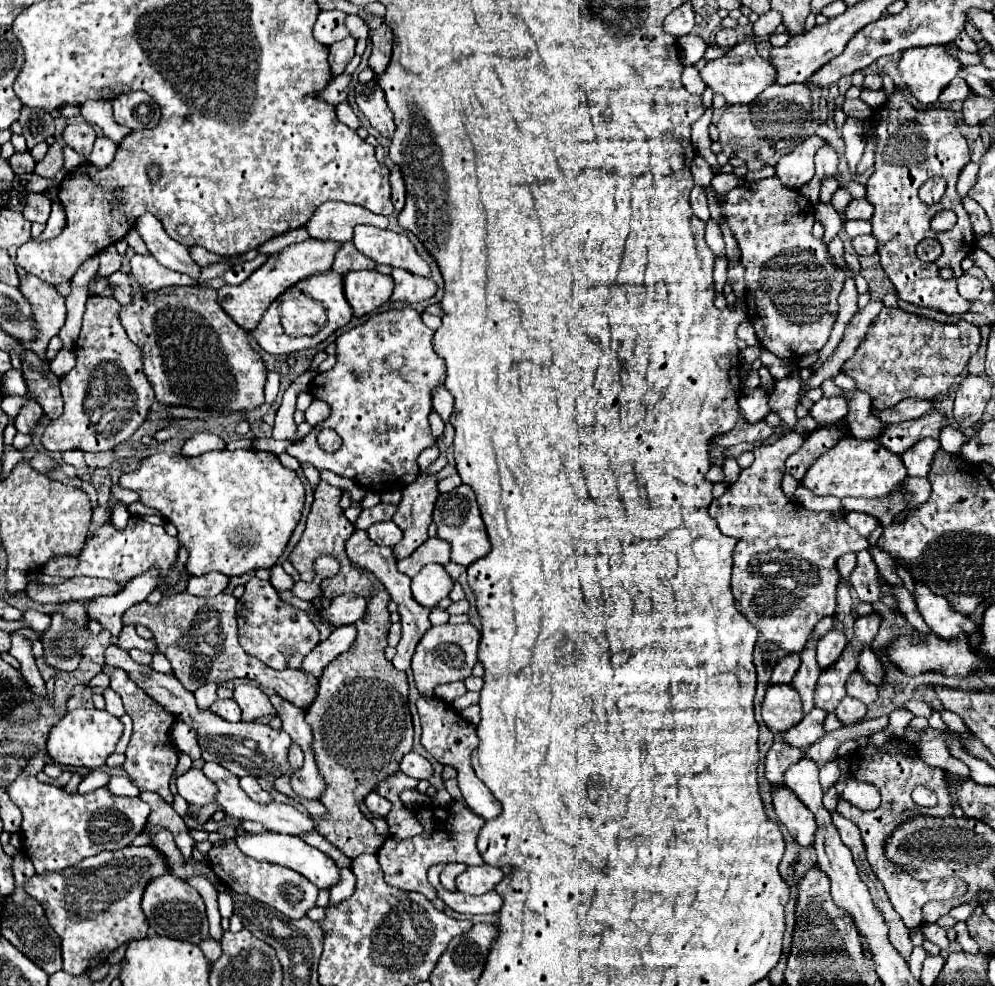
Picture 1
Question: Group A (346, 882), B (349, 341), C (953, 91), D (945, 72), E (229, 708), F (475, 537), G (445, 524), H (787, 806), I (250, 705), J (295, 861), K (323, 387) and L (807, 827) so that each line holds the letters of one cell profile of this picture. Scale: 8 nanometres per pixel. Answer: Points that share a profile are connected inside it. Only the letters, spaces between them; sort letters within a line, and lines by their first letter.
A
B K
C
D
E
F G
H L
I
J

